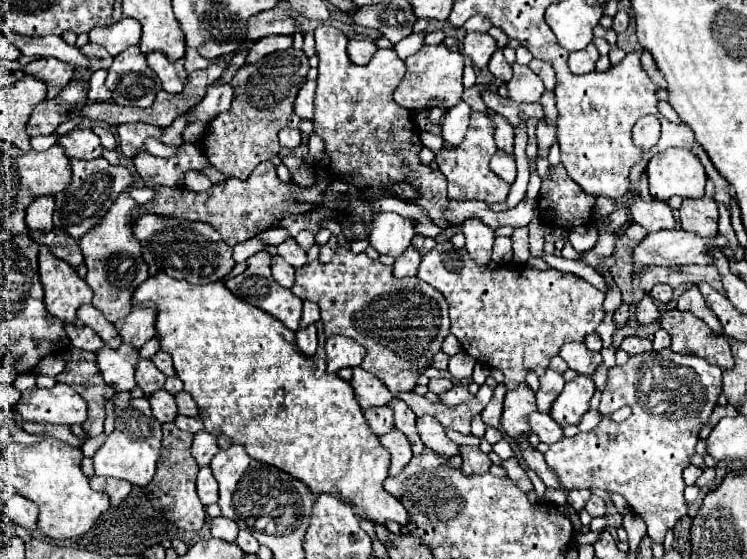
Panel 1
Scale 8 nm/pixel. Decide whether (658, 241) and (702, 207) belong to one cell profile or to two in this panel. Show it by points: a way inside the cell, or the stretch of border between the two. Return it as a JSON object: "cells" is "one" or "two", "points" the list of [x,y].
{"cells":"two","points":[[682,229],[694,232],[695,234],[699,234],[699,236],[702,237],[712,239],[715,239],[718,235]]}

